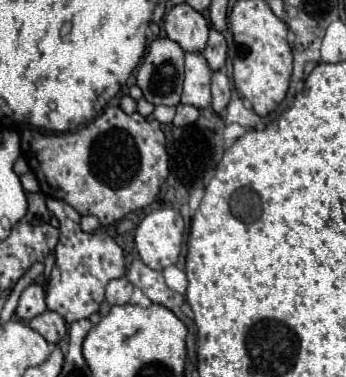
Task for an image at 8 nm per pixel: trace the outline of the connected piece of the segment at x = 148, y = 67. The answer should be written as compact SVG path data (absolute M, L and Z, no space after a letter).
M155 39L137 73L137 85L143 89L143 97L153 105L179 105L183 89L183 55L179 43Z

